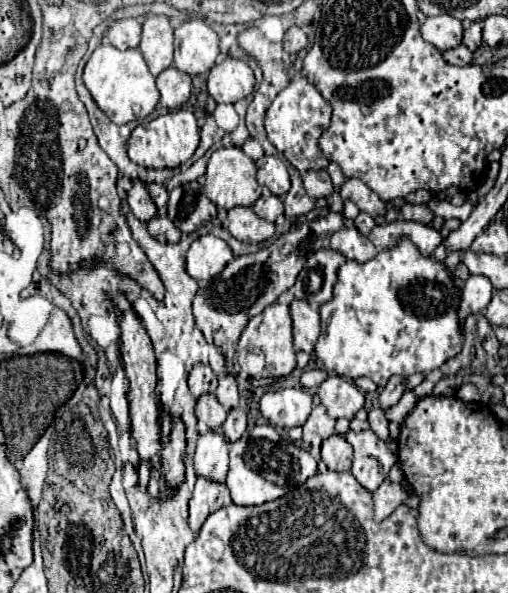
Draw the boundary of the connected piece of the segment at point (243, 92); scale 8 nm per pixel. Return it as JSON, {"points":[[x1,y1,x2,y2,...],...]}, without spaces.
{"points":[[226,57,218,61,208,73,208,93,214,97,216,103,236,103,240,97,250,95,252,87,254,87,254,73,244,59]]}

